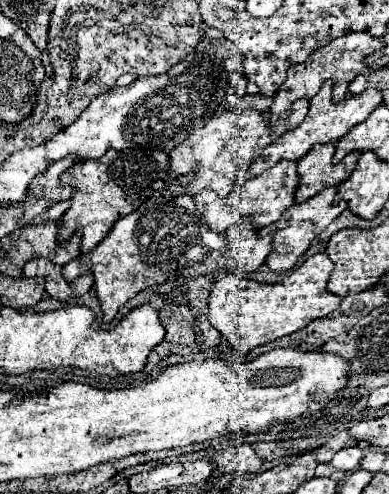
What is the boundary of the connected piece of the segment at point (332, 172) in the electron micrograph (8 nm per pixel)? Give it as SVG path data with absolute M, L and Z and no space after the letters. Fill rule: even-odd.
M334 142L330 146L314 146L302 162L298 162L298 174L300 174L300 186L296 190L296 202L304 202L324 190L326 186L338 186L344 182L350 172L354 170L360 154L352 150L342 158L340 164L332 162L334 156Z

